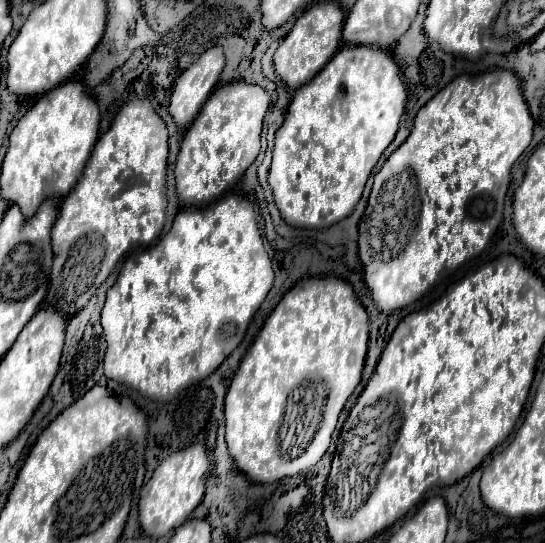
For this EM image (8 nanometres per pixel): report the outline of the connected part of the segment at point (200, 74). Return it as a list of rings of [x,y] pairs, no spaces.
[[[209,48],[199,56],[199,60],[187,68],[175,82],[169,114],[177,126],[189,126],[199,114],[201,106],[219,82],[219,74],[225,66],[223,48]]]

